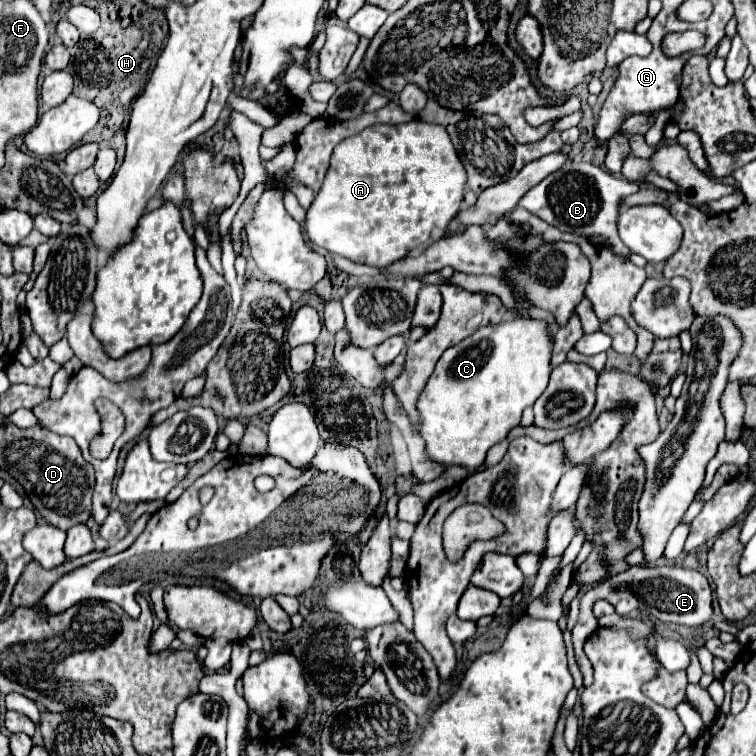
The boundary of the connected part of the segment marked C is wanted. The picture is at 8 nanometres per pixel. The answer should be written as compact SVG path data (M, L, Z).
M510 319L498 325L480 327L474 335L450 347L436 363L436 369L416 403L416 409L420 413L418 433L424 439L428 459L446 467L480 467L486 459L488 449L506 439L510 429L520 423L522 411L534 405L534 401L548 387L548 377L552 371L550 353L552 341L548 337L548 325L542 319Z

